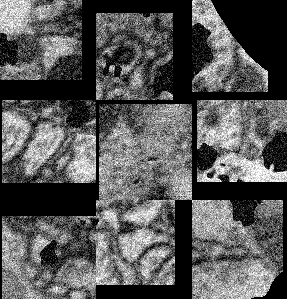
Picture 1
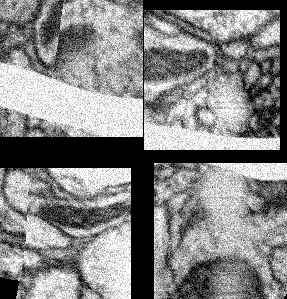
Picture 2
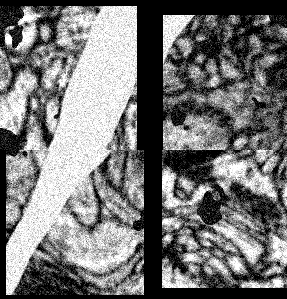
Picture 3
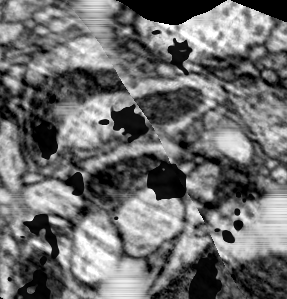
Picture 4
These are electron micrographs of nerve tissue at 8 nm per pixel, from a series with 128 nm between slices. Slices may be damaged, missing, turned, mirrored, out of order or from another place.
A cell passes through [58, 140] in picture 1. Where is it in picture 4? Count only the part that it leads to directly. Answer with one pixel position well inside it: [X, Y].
[54, 197]

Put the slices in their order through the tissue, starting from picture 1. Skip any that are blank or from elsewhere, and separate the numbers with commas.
1, 3, 2, 4

